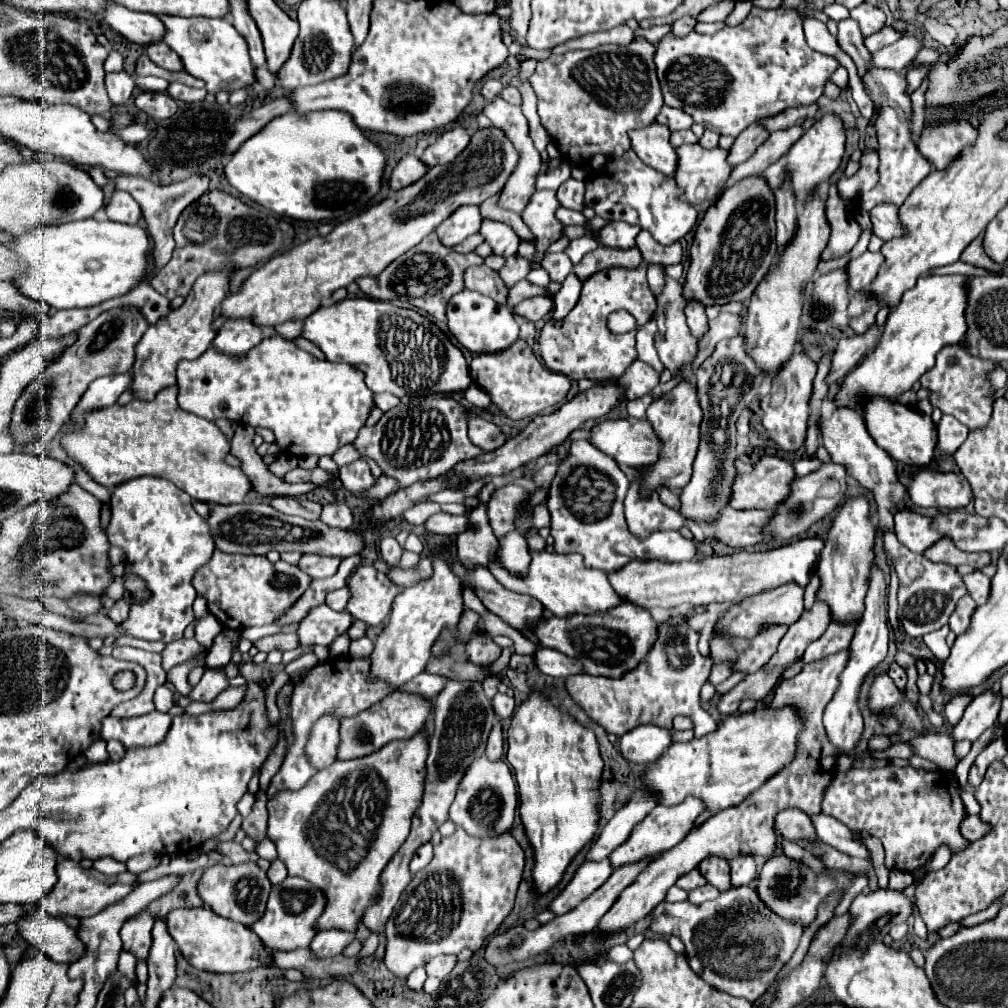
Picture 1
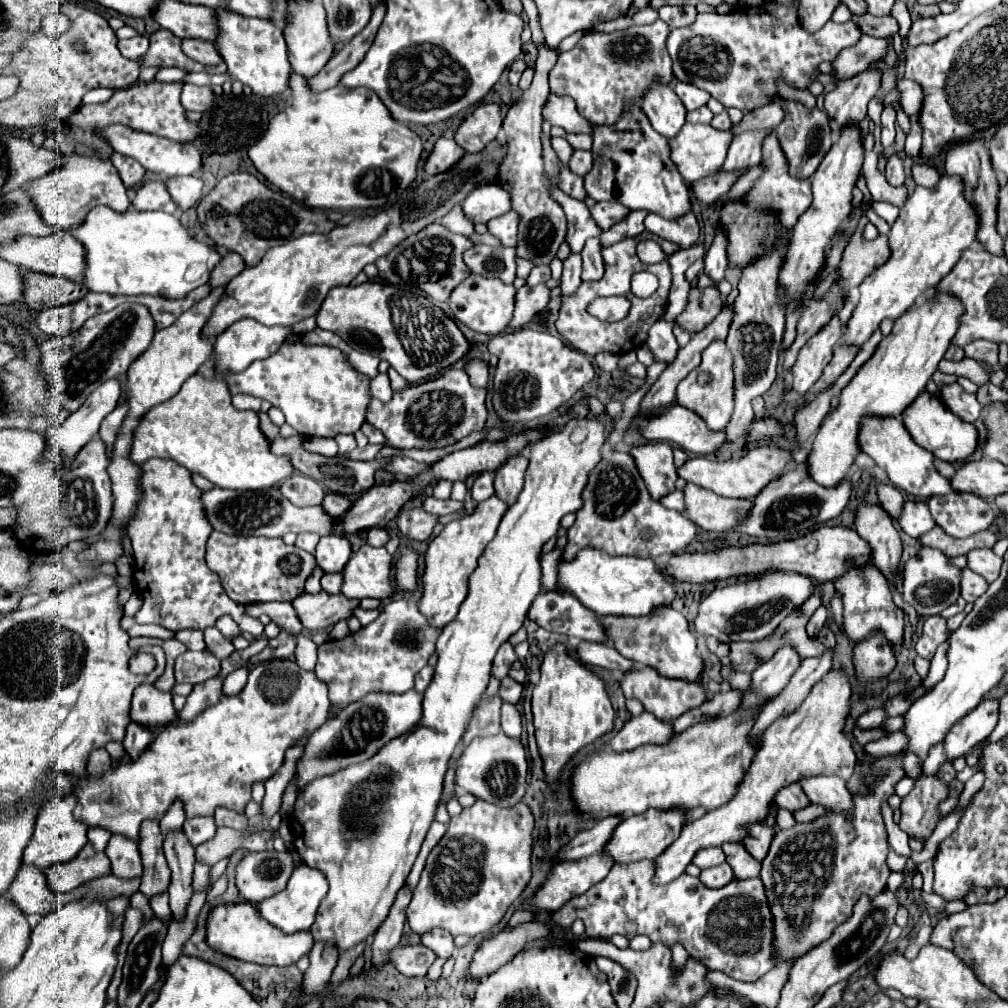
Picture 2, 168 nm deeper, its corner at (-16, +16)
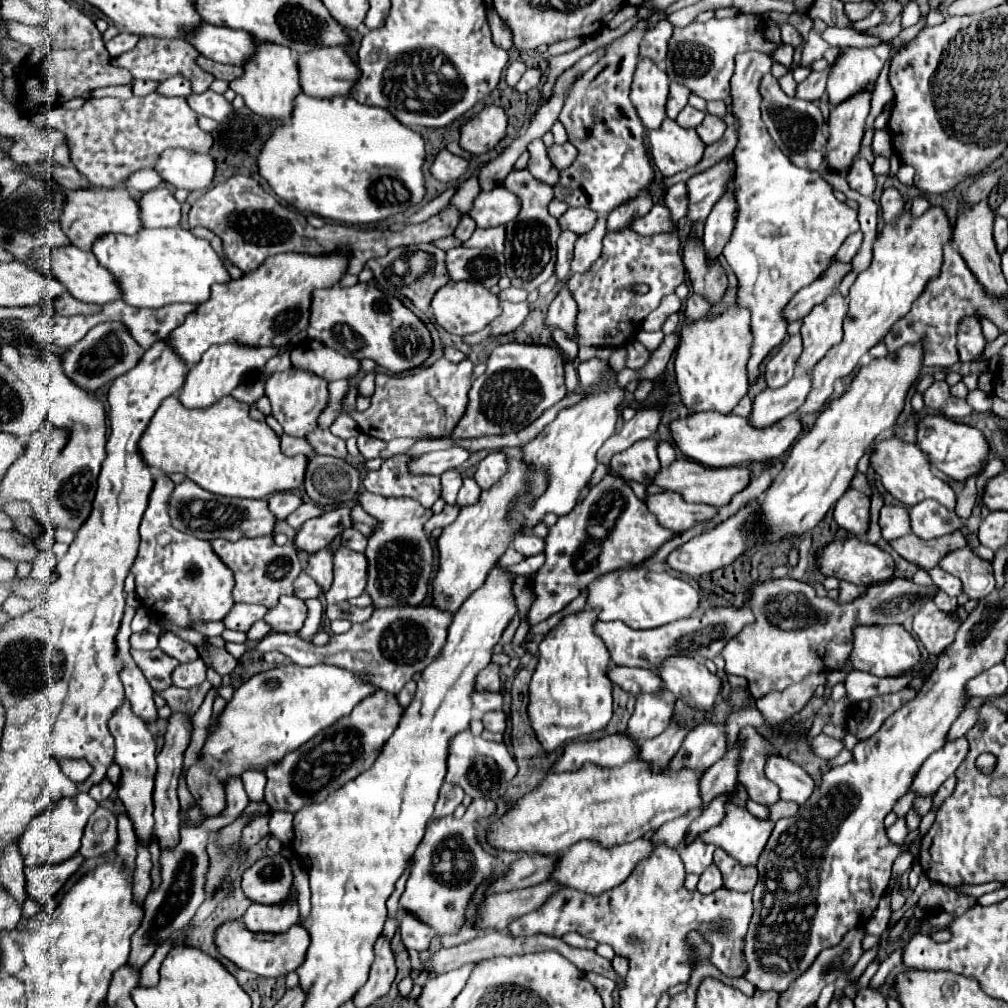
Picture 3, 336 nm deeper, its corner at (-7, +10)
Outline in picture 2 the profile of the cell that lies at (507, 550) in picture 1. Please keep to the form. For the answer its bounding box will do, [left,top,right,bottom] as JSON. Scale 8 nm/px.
[290,416,606,952]

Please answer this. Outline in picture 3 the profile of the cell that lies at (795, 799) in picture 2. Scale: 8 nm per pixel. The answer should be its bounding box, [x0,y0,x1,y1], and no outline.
[739,726,779,806]

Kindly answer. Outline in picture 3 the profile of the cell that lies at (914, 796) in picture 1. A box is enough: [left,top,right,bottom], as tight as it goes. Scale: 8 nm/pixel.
[887,818,909,844]

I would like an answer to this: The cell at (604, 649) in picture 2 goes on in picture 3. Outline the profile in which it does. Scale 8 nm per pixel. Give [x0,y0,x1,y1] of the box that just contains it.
[607,664,663,694]

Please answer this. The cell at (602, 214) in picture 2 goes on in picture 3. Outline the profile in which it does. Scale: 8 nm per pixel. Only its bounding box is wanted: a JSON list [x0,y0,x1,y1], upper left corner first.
[559,208,597,234]

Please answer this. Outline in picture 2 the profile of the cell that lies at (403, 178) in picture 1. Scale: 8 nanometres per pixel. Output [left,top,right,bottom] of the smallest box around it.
[426,138,466,176]

